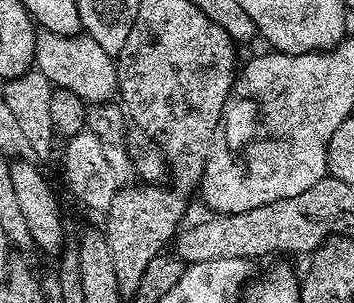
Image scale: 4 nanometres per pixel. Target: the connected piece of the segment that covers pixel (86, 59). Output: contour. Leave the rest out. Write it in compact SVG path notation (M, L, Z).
M39 31L34 37L33 67L50 80L54 88L72 90L87 105L104 104L118 96L118 66L115 57L101 49L91 36L65 36Z

